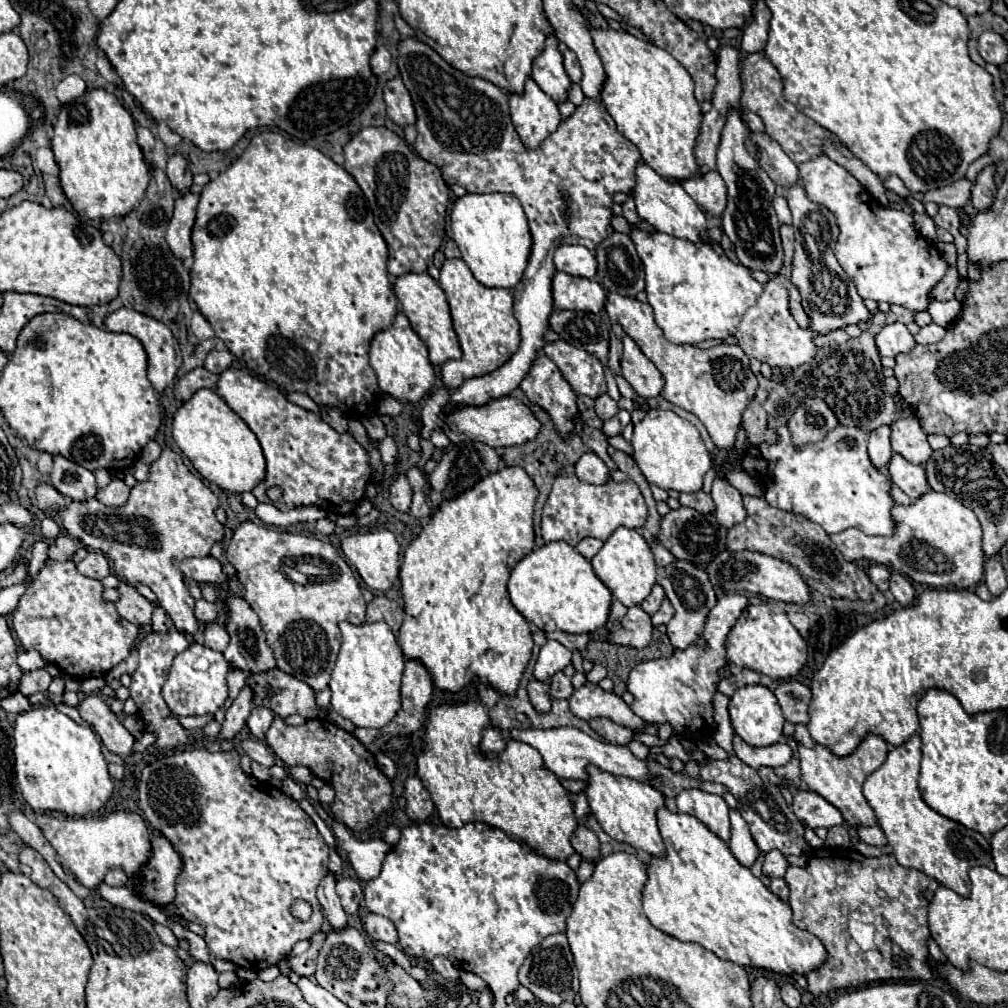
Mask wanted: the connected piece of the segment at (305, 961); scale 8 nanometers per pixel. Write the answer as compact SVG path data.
M316 932L316 934L310 938L310 942L312 942L310 950L306 950L306 952L300 954L300 956L288 958L288 966L290 966L296 974L300 974L300 976L306 976L306 978L314 976L316 958L318 958L318 952L320 952L320 948L322 948L322 944L324 944L324 938L326 938L324 932Z

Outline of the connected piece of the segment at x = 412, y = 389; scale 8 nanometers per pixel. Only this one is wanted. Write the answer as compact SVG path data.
M398 312L392 326L380 330L370 342L370 366L378 376L378 386L382 392L400 398L404 402L418 402L434 386L434 370L428 360L428 350L418 334L412 330L408 318Z

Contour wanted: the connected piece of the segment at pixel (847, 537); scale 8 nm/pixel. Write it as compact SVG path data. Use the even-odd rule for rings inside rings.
M928 490L910 506L894 504L892 520L892 536L868 536L858 528L848 528L840 534L834 534L832 542L836 548L840 548L846 560L854 562L866 558L930 588L974 588L982 580L982 528L970 508L950 498L948 494ZM936 550L940 550L944 556L936 556Z

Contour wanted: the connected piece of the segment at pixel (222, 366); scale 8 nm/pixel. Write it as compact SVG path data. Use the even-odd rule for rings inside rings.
M212 350L212 352L208 352L208 356L206 356L206 362L204 362L204 368L208 368L210 372L224 372L226 368L230 368L230 364L232 364L232 354L228 352L228 350L222 350L222 352L218 352L218 350Z

